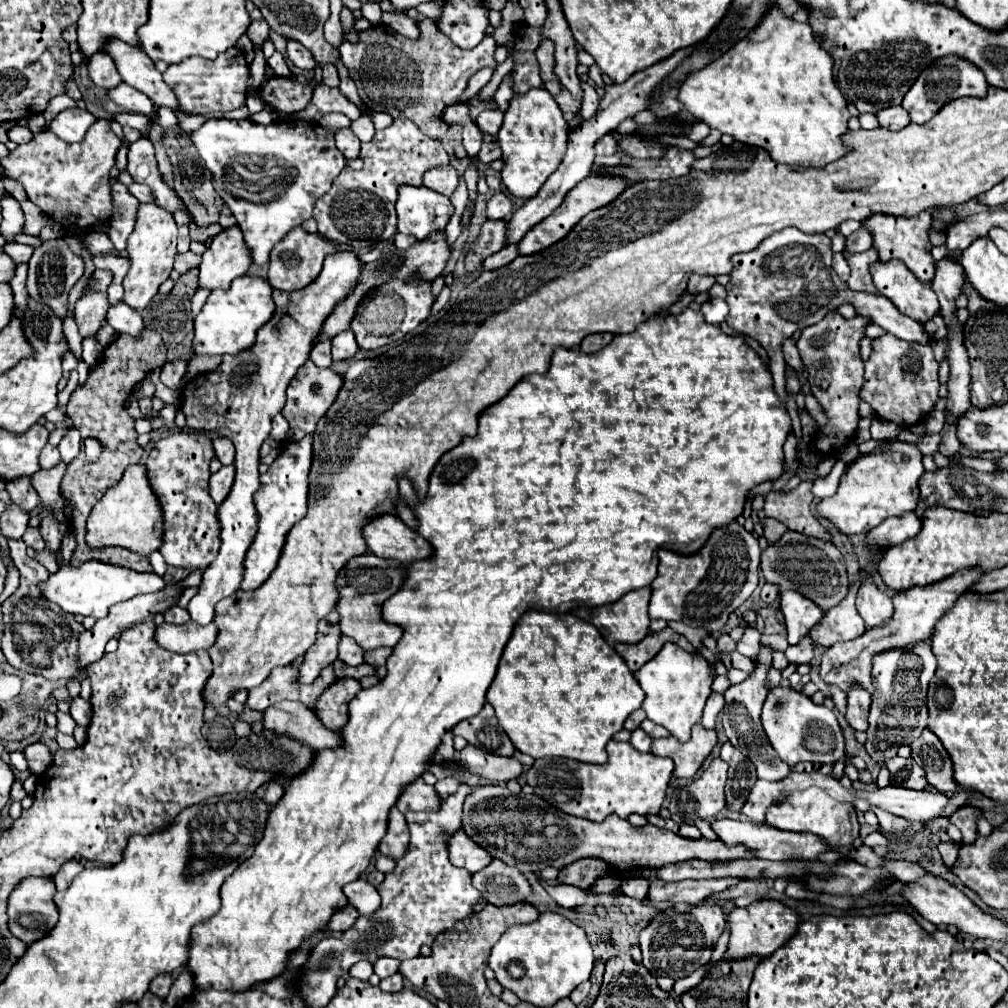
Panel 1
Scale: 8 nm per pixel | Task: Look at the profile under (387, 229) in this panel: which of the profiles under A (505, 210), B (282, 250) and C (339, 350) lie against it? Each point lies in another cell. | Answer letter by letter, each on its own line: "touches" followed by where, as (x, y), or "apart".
A: apart
B: touches (327, 239)
C: apart

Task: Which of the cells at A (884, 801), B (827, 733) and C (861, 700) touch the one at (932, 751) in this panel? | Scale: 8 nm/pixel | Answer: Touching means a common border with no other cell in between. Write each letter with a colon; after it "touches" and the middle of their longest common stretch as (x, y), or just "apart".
A: touches (940, 791)
B: apart
C: apart

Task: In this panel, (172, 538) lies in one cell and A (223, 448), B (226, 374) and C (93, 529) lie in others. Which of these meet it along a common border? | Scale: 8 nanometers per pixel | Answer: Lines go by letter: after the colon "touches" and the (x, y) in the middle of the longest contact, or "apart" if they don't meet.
A: touches (212, 445)
B: touches (219, 539)
C: touches (159, 500)

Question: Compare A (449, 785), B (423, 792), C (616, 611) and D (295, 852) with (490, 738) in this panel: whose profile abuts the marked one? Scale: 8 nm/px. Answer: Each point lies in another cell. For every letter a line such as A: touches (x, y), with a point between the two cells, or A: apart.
A: apart
B: apart
C: apart
D: touches (470, 717)

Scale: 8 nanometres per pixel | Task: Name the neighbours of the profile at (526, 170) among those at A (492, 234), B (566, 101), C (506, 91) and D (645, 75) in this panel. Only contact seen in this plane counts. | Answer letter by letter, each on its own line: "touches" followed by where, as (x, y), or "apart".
A: apart
B: touches (558, 105)
C: touches (507, 102)
D: touches (555, 171)

